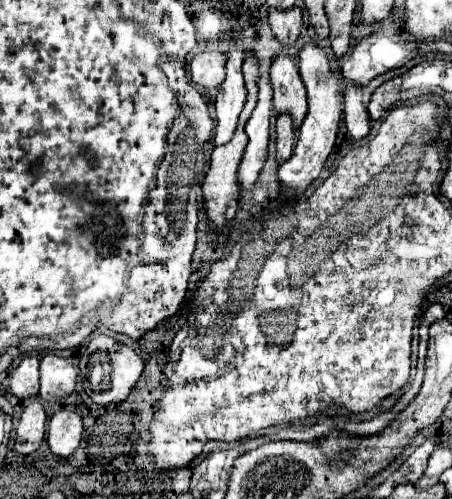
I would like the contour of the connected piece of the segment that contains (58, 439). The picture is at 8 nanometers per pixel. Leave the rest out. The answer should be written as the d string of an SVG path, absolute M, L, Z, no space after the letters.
M58 411L48 425L48 445L58 457L72 457L84 435L82 419L74 411Z

